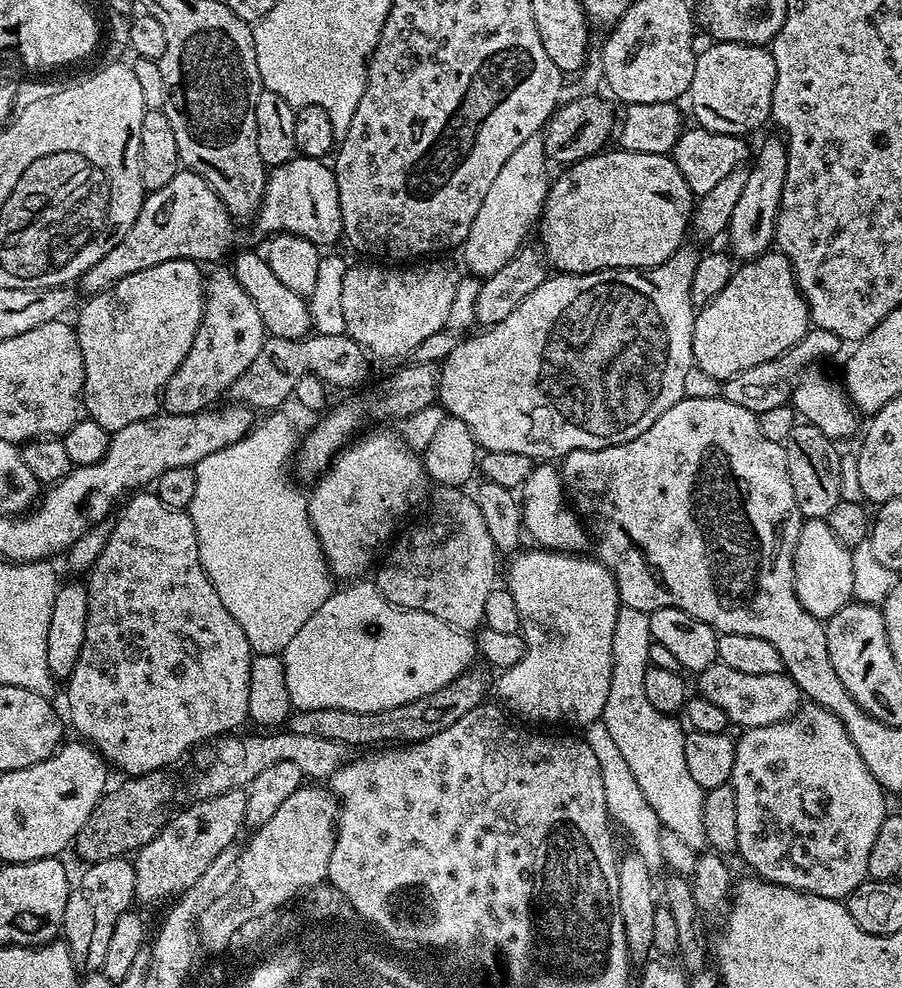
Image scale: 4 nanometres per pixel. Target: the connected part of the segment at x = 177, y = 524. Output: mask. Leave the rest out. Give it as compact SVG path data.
M140 490L127 497L126 503L119 512L115 517L116 522L114 520L111 525L105 549L102 550L101 556L93 565L86 580L88 586L86 638L82 642L82 654L78 654L78 662L74 662L74 670L66 681L68 687L66 720L71 731L73 728L80 735L77 737L81 741L91 744L113 769L121 768L128 776L141 776L147 772L167 769L169 767L167 764L182 759L188 751L189 755L197 746L215 741L217 736L235 733L239 729L236 727L243 720L245 722L249 719L251 666L254 653L246 634L242 634L242 626L238 626L238 622L230 618L230 610L222 606L222 598L218 598L218 590L214 590L202 566L198 554L198 534L187 511L183 508L166 506L166 502L162 502L162 498L158 498L155 491Z

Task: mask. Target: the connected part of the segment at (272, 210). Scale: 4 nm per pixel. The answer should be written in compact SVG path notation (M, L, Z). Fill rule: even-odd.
M297 155L268 172L261 204L254 223L267 234L288 232L301 236L317 246L332 244L343 237L342 206L338 202L338 182L335 171L324 165L323 159Z

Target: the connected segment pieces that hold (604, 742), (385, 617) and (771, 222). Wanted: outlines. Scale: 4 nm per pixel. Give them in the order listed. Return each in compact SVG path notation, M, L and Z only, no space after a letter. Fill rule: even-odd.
M604 723L589 724L586 732L590 750L594 750L594 758L598 758L598 770L602 770L602 790L606 790L606 810L611 823L628 835L628 840L633 846L631 849L636 856L642 858L642 862L646 862L646 870L654 874L663 873L665 867L660 845L662 825L658 814L654 814L650 802L646 802L642 789L630 771L630 765L626 763L626 758L622 758L614 738L610 738L610 730L606 730Z
M360 578L347 586L340 587L333 591L330 598L326 598L326 602L322 602L319 610L314 610L314 615L302 625L302 630L298 630L298 634L294 634L294 638L290 641L290 646L286 646L282 653L286 688L289 690L289 702L293 709L326 710L327 708L341 708L342 710L358 710L359 712L390 710L394 706L402 706L406 702L414 702L418 698L434 694L434 690L446 686L452 680L457 680L461 674L468 671L473 663L477 651L473 637L469 633L459 632L454 626L442 622L442 618L434 618L434 614L426 614L425 612L410 610L409 608L400 608L396 604L390 603L380 593L380 589L376 587L371 579Z
M783 139L764 140L757 152L755 149L746 168L748 173L746 187L742 190L742 195L739 196L738 203L734 206L734 214L730 214L726 233L726 241L728 240L729 244L727 247L737 261L755 260L757 256L761 256L763 252L767 252L773 247L776 235L776 215L780 209L782 186L786 182L787 161L788 149Z

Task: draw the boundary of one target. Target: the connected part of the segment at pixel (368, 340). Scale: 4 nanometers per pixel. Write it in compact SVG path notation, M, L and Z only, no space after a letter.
M384 262L364 263L368 264L352 264L345 270L345 278L342 279L342 318L345 319L345 333L352 336L369 357L377 356L380 360L411 357L418 342L430 338L430 334L445 331L461 273L456 273L448 264L428 264L432 262L412 262L407 266L389 266Z

